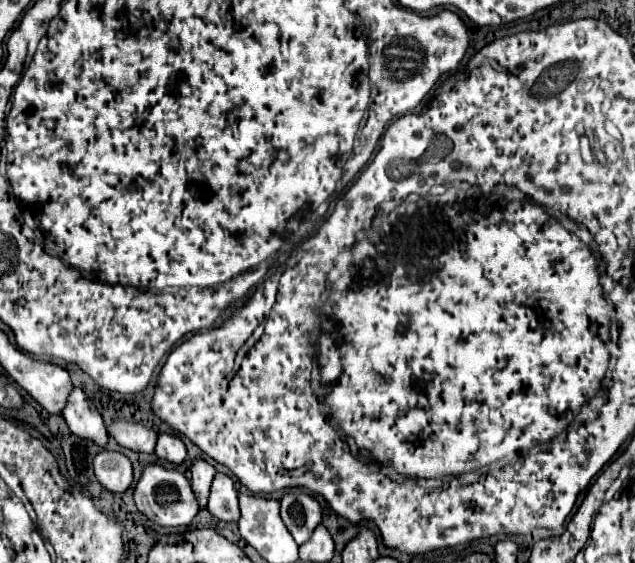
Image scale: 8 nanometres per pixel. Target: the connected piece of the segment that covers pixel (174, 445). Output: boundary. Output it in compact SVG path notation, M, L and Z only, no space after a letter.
M160 433L156 441L156 455L172 463L182 463L186 459L186 447L178 435Z

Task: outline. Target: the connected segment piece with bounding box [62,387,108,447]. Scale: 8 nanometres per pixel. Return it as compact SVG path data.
M74 387L68 395L68 401L62 409L62 417L66 419L70 431L82 439L90 439L96 445L104 447L108 441L108 433L106 427L102 423L102 417L98 413L98 409L94 407L94 403L90 401L90 397Z

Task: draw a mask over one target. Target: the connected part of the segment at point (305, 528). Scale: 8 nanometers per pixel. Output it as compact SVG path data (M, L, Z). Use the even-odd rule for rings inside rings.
M292 491L280 499L282 521L298 545L306 543L322 519L322 507L308 491Z

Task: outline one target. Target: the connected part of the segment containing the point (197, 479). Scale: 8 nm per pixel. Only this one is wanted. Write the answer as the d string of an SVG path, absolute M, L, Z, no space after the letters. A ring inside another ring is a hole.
M196 457L192 461L190 471L192 471L192 487L194 487L196 495L200 497L200 507L206 507L208 489L210 489L210 483L212 483L212 477L214 477L216 471L214 471L214 467L208 461L204 461L200 457Z

